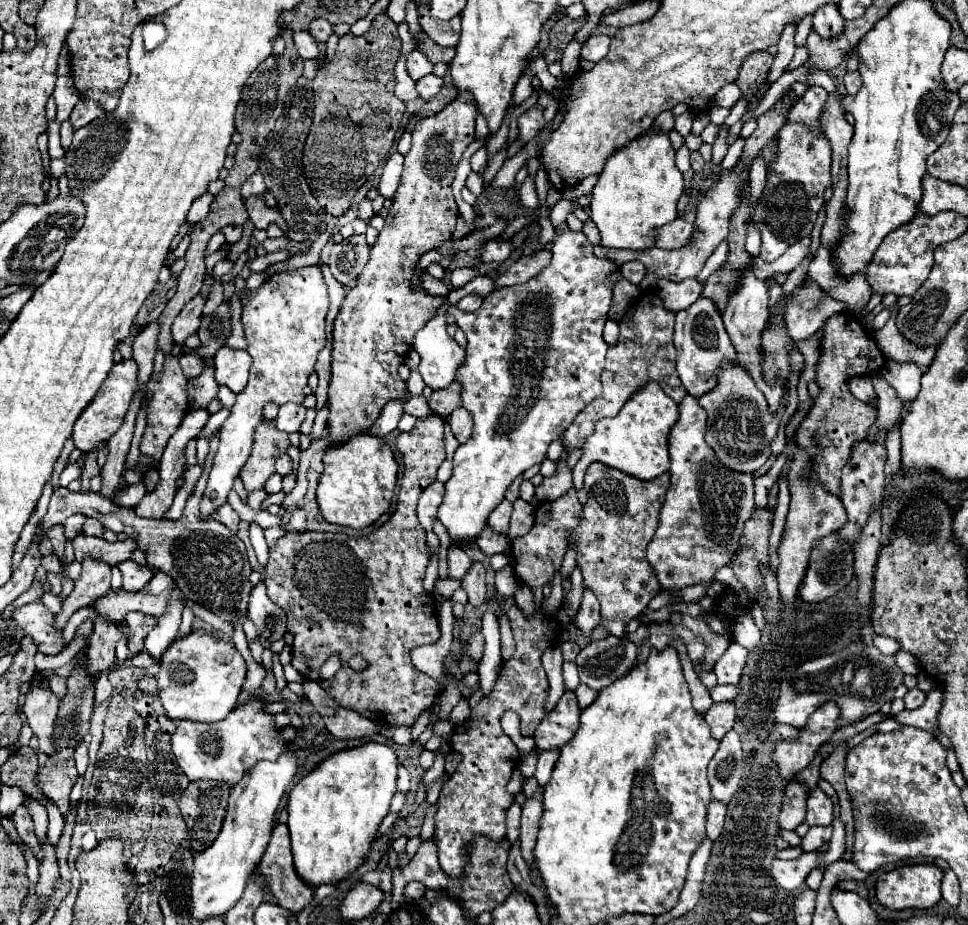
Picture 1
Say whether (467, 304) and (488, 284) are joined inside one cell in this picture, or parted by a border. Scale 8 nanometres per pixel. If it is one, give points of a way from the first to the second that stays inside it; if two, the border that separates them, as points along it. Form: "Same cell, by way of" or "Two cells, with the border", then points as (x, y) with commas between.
Two cells, with the border (456, 305), (463, 297), (466, 297), (471, 293), (478, 293), (479, 295), (482, 295), (484, 298)

